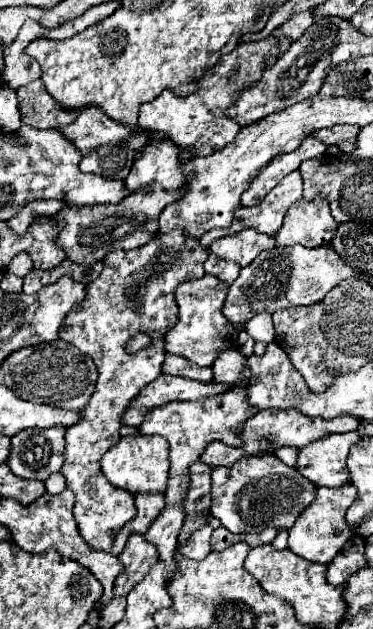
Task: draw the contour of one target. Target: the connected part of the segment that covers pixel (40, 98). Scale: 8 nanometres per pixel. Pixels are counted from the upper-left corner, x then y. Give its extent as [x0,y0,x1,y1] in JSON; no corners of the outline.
[17,80,83,128]

